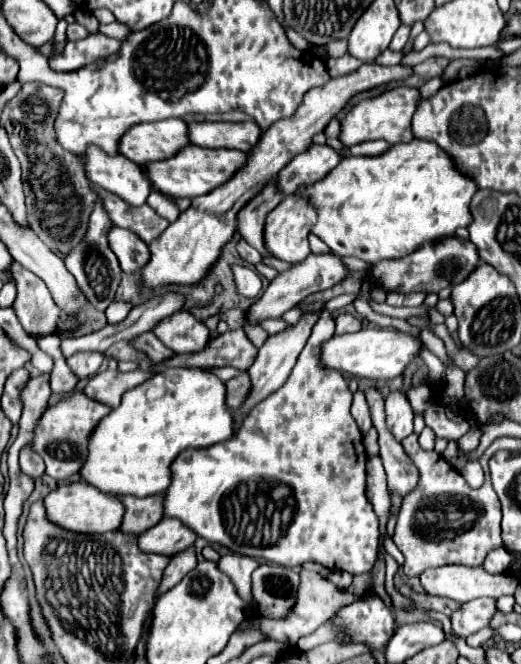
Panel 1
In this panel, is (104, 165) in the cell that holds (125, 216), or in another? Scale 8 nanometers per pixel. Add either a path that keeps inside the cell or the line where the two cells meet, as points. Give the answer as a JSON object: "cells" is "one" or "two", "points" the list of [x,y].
{"cells":"two","points":[[91,184],[104,188],[114,195],[118,195],[126,203],[131,203],[133,206],[143,206],[147,202]]}

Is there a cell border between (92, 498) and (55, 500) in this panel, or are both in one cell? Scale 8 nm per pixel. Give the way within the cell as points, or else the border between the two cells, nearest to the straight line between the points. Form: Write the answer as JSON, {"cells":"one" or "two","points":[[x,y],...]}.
{"cells":"one","points":[[74,498]]}

